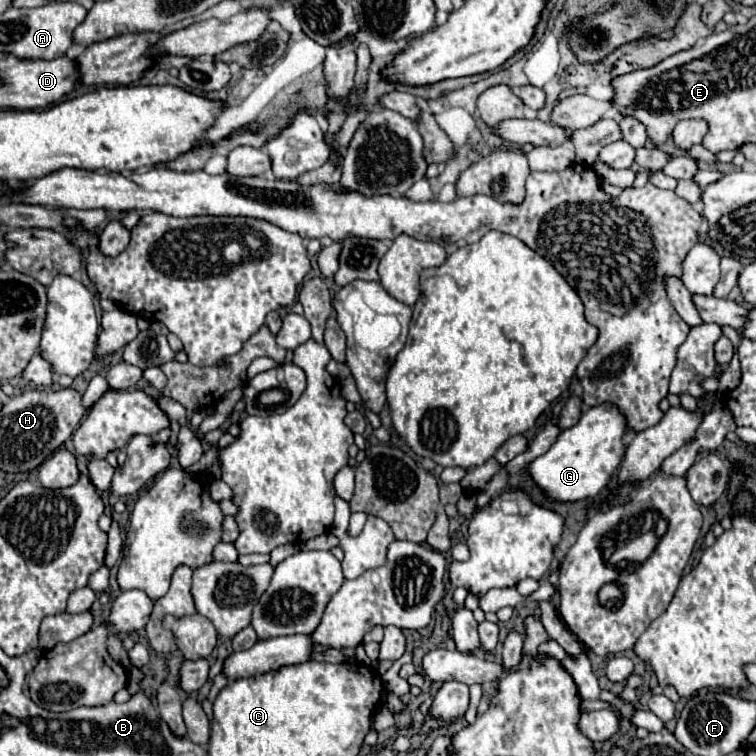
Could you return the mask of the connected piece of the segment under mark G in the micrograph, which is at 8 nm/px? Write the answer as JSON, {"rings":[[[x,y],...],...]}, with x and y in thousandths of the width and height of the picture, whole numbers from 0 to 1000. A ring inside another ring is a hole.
{"rings":[[[798,532],[798,537],[776,540],[769,556],[745,569],[729,595],[700,614],[702,632],[724,651],[729,661],[761,664],[771,659],[787,659],[795,653],[813,632],[827,593],[821,579],[829,574],[829,558],[824,558],[824,548],[819,548],[819,537],[808,537]]]}

